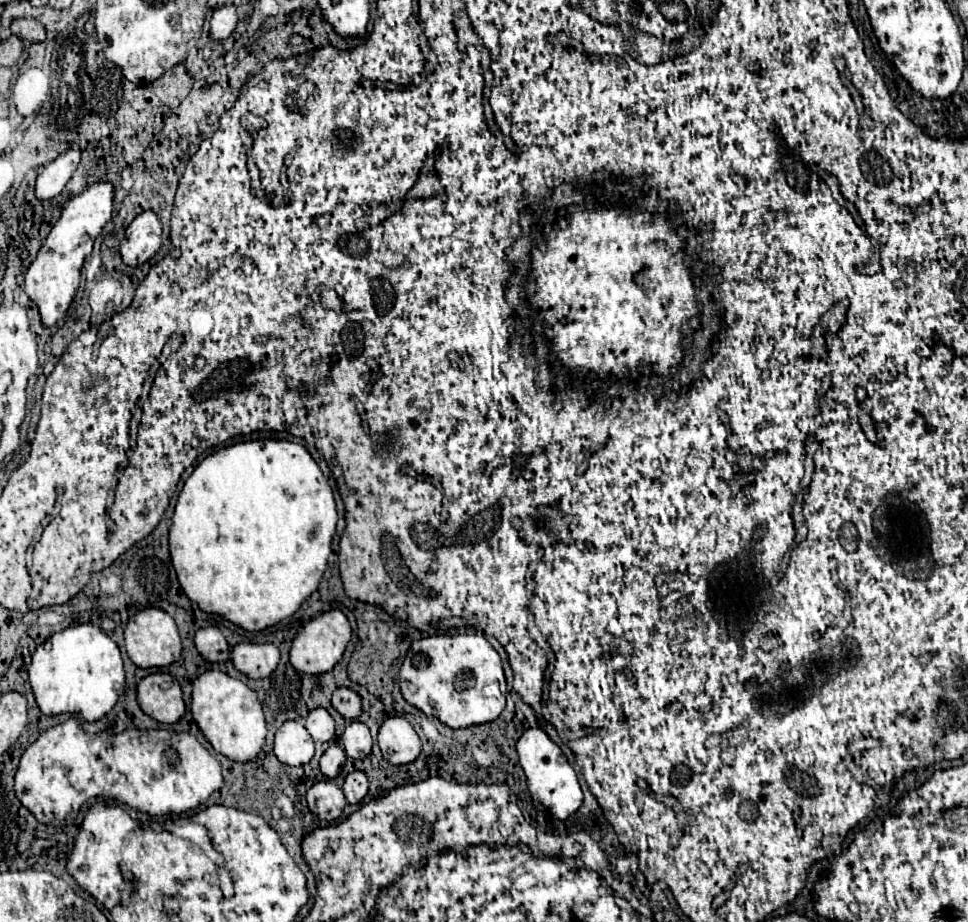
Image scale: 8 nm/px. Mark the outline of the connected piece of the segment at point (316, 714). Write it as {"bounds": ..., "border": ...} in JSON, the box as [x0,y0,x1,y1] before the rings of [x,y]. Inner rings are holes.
{"bounds":[305,708,335,742],"border":[[[325,708],[311,710],[309,716],[305,718],[305,728],[309,730],[311,738],[317,742],[329,742],[333,738],[333,732],[335,732],[333,718],[329,716],[329,712]]]}

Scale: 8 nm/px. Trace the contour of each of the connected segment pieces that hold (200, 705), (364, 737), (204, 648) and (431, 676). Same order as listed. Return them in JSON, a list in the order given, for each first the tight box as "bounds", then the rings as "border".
[{"bounds":[191,670,267,762],"border":[[[221,670],[203,672],[193,682],[191,712],[205,738],[223,756],[239,762],[249,762],[255,760],[257,754],[261,752],[261,746],[265,744],[265,732],[267,732],[263,706],[257,698],[257,692],[247,688],[241,680],[231,678]]]},{"bounds":[341,720,371,760],"border":[[[353,720],[351,724],[347,724],[347,728],[345,728],[343,736],[341,736],[341,742],[345,746],[347,756],[353,758],[353,760],[363,760],[365,756],[371,754],[369,728],[359,720]]]},{"bounds":[195,626,229,662],"border":[[[209,626],[195,632],[195,646],[199,654],[209,662],[225,662],[229,658],[229,646],[219,628]]]},{"bounds":[399,633,507,728],"border":[[[478,633],[415,640],[403,660],[399,686],[409,704],[427,716],[437,716],[449,728],[465,728],[497,720],[505,708],[507,696],[501,656]]]}]

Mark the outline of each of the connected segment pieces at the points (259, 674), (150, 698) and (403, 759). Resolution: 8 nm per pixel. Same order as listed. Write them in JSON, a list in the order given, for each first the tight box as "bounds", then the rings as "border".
[{"bounds":[230,644,279,678],"border":[[[237,644],[230,659],[249,678],[267,678],[279,664],[279,648],[275,644]]]},{"bounds":[137,672,185,724],"border":[[[167,672],[145,676],[137,684],[137,700],[145,714],[163,724],[179,722],[185,712],[181,686],[177,678]]]},{"bounds":[379,716,421,764],"border":[[[393,716],[379,728],[379,748],[391,764],[409,764],[421,754],[421,738],[405,718]]]}]

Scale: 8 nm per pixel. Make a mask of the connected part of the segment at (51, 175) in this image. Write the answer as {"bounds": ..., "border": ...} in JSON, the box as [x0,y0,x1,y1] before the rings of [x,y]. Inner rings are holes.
{"bounds":[35,148,81,200],"border":[[[71,148],[59,154],[53,162],[49,162],[43,168],[41,174],[37,174],[37,180],[35,180],[37,200],[51,200],[61,194],[61,190],[65,188],[67,180],[71,178],[71,174],[79,164],[79,156],[81,156],[79,148]]]}

